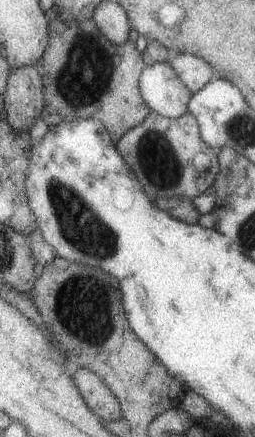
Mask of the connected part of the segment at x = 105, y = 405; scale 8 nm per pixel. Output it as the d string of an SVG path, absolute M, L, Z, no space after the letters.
M76 368L73 382L86 406L102 421L118 421L122 417L116 397L92 371Z

